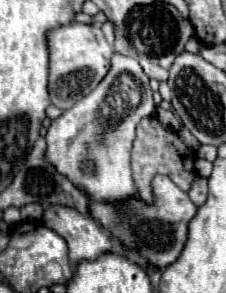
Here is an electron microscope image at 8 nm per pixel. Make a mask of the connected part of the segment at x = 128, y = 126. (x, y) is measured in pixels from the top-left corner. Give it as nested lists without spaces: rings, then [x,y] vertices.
[[[115,53],[105,79],[49,125],[45,135],[45,161],[85,193],[89,201],[125,203],[137,193],[129,167],[135,127],[143,117],[153,115],[153,111],[155,103],[153,91],[149,89],[149,77],[135,59]]]

